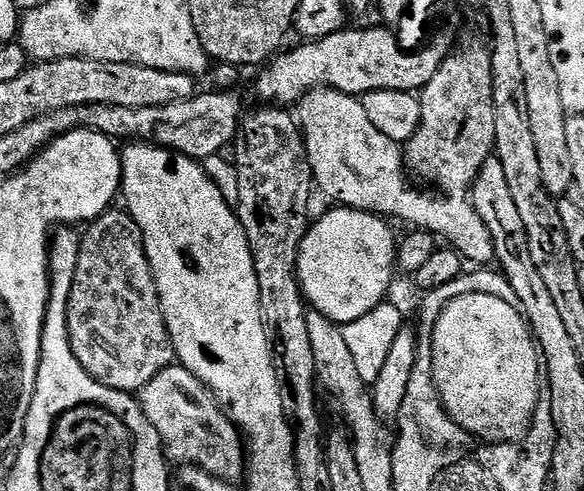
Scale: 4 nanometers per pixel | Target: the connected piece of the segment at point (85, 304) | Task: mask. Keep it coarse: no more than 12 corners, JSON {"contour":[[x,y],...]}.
{"contour":[[140,226],[82,232],[68,336],[96,382],[175,363]]}

